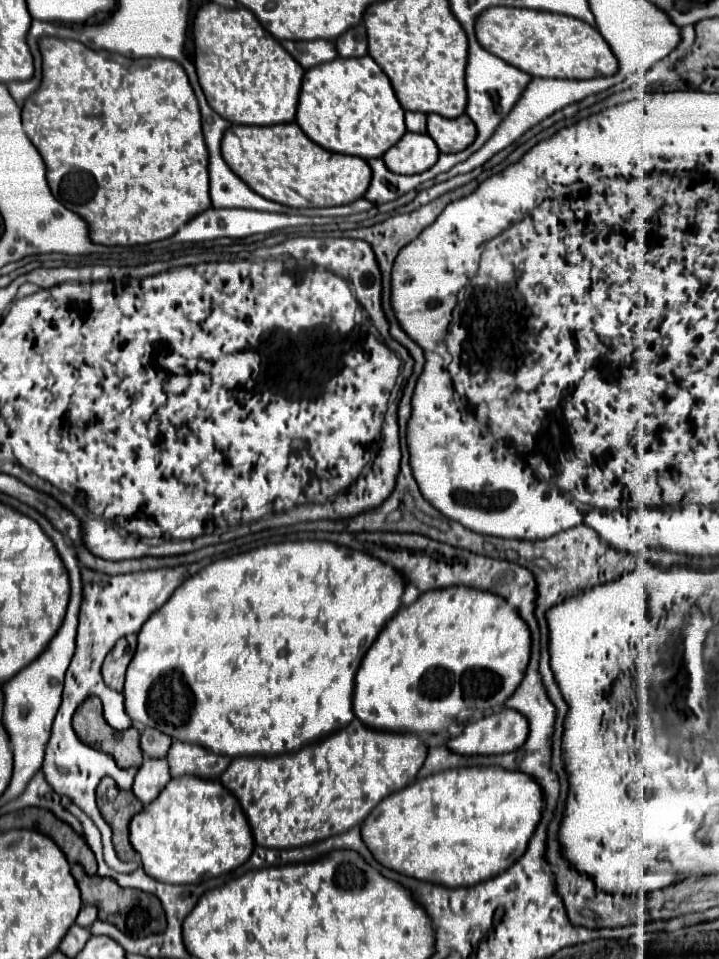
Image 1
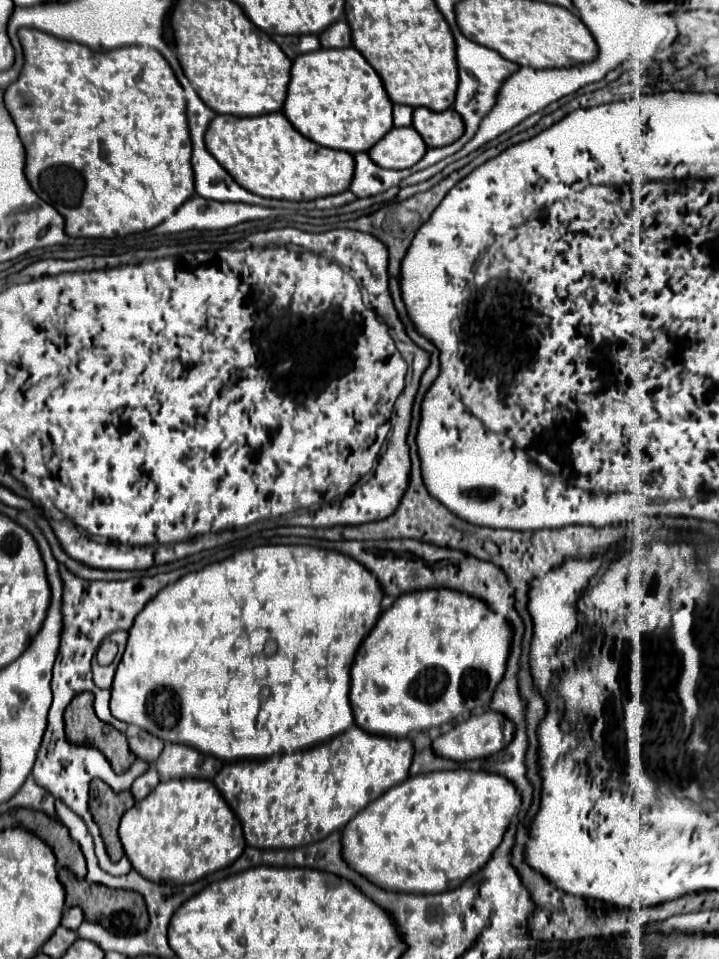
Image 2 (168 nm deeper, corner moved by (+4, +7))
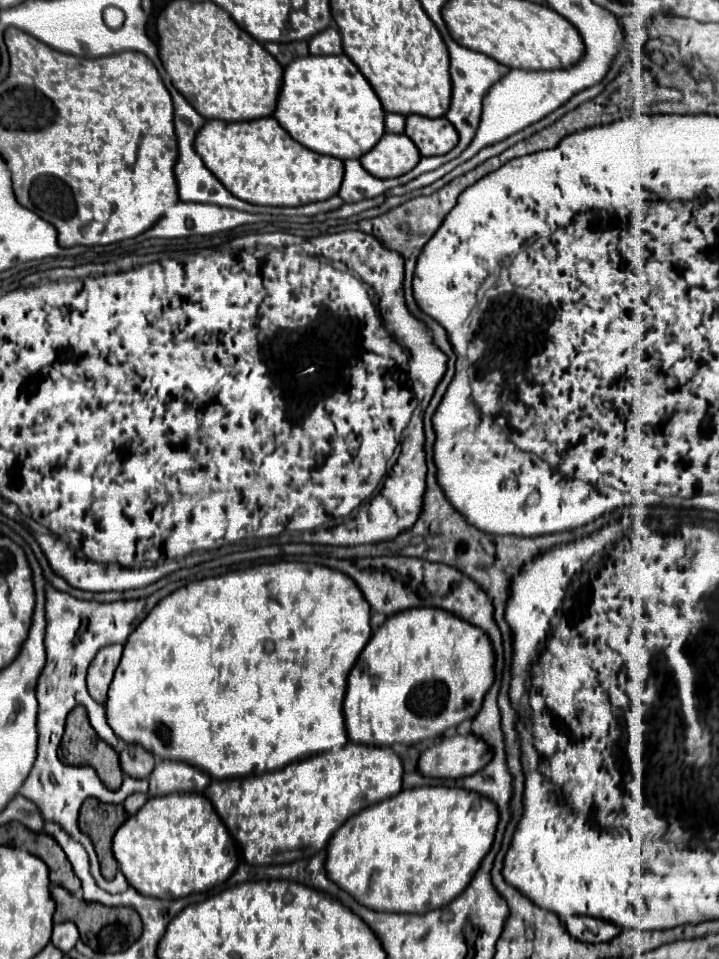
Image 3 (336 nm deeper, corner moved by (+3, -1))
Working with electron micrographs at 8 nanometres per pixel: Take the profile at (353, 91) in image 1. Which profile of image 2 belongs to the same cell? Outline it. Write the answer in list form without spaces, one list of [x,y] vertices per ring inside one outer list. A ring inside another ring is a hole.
[[[321,48],[297,56],[291,66],[283,114],[295,130],[321,146],[367,152],[393,128],[391,110],[381,78],[355,48]]]

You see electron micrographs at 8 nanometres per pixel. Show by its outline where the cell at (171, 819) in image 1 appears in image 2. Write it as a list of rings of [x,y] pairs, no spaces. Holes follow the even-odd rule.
[[[167,780],[159,782],[159,786],[133,808],[129,808],[119,826],[119,838],[129,858],[131,866],[151,882],[175,882],[175,884],[193,884],[215,870],[227,868],[233,864],[241,852],[245,850],[245,840],[241,832],[241,824],[219,794],[219,790],[209,780]]]

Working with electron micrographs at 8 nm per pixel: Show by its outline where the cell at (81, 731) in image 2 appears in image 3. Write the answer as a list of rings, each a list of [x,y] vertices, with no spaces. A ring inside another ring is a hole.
[[[76,706],[74,710],[70,710],[70,714],[66,718],[66,732],[64,732],[64,738],[62,738],[62,758],[60,760],[66,762],[66,764],[74,764],[74,766],[90,764],[90,766],[96,768],[100,780],[108,788],[116,790],[116,788],[122,786],[124,774],[122,774],[122,768],[120,768],[118,752],[94,732],[94,728],[88,722],[88,714],[86,714],[86,708],[84,706]]]

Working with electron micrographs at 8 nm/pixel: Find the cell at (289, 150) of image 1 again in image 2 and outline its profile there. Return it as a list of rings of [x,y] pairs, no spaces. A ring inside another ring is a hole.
[[[281,112],[255,118],[217,114],[205,132],[205,146],[241,188],[257,196],[279,194],[281,198],[277,200],[315,200],[345,192],[355,168],[355,160],[349,152],[323,148],[307,140]],[[287,194],[301,194],[301,198],[285,198]]]

